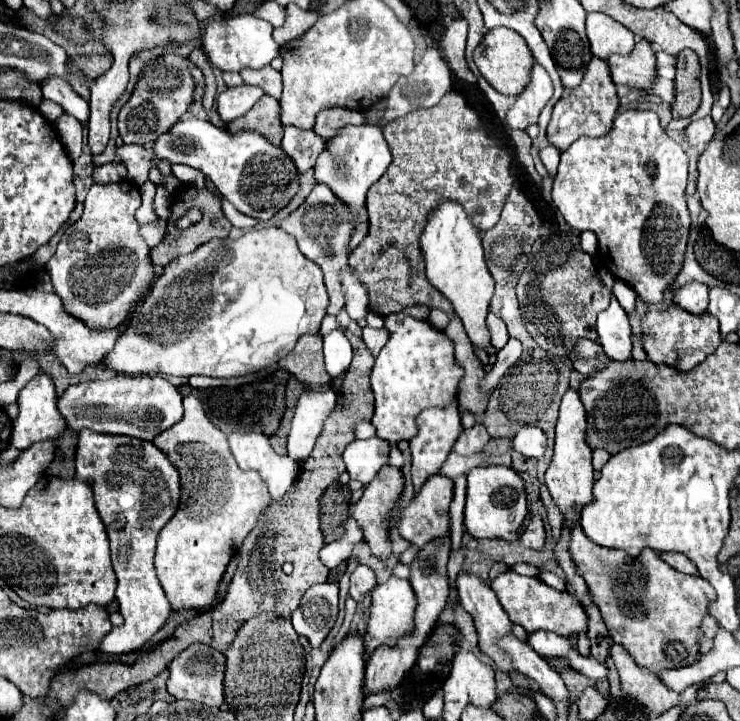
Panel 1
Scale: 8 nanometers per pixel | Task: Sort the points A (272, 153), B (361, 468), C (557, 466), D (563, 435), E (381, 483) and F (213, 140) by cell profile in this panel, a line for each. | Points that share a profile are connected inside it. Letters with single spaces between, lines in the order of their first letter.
A F
B
C D
E

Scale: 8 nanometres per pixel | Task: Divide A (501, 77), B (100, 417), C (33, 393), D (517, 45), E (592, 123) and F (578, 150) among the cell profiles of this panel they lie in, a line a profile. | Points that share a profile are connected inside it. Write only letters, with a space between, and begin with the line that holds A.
A D
B
C
E
F

